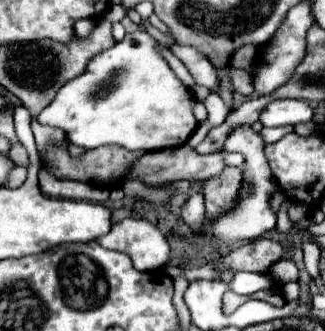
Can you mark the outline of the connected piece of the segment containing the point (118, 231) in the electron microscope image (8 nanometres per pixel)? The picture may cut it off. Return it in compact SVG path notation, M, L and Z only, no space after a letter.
M126 218L98 238L98 244L108 250L124 252L140 272L162 270L170 262L170 246L164 234L148 220Z

